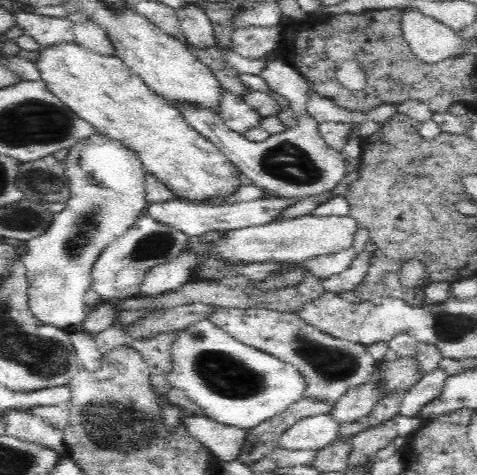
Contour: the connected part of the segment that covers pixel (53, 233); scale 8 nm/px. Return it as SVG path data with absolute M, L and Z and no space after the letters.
M102 135L92 136L69 150L66 173L70 177L69 188L72 200L67 207L55 215L50 230L45 235L29 240L29 255L21 261L27 269L29 288L29 309L44 324L52 325L67 331L80 330L85 321L86 304L84 294L91 288L91 271L96 259L102 254L105 246L114 242L133 222L139 218L144 206L148 206L144 195L144 178L146 171L137 158L136 151L128 149L122 142L112 141Z

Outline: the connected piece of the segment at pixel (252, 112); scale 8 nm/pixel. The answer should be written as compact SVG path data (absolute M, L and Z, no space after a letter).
M228 91L225 92L222 99L219 117L224 120L229 129L238 133L246 133L256 128L262 128L265 119L244 98L238 98L236 95L228 93Z

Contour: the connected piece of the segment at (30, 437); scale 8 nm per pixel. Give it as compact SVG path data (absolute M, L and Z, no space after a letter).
M28 411L6 413L3 415L2 423L4 423L4 435L22 442L55 448L55 452L59 452L60 456L67 456L63 433L54 429L48 422L36 416L32 417Z

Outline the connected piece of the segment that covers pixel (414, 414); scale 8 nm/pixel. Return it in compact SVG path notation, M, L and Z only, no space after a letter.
M438 367L431 373L427 373L415 386L415 389L407 392L407 395L404 396L402 408L400 408L402 415L410 418L421 418L426 406L443 395L445 384L453 376L452 372L448 372L443 367Z

